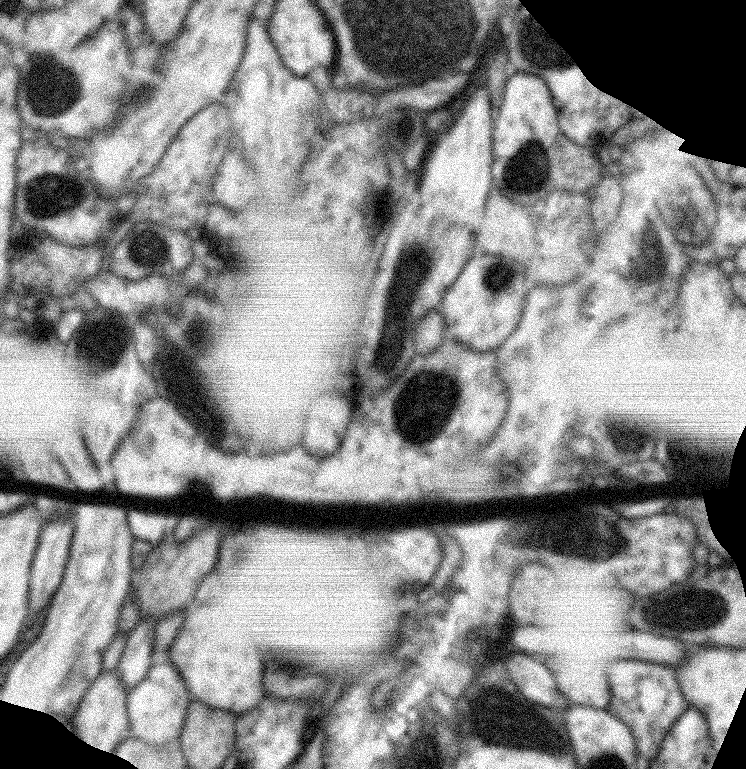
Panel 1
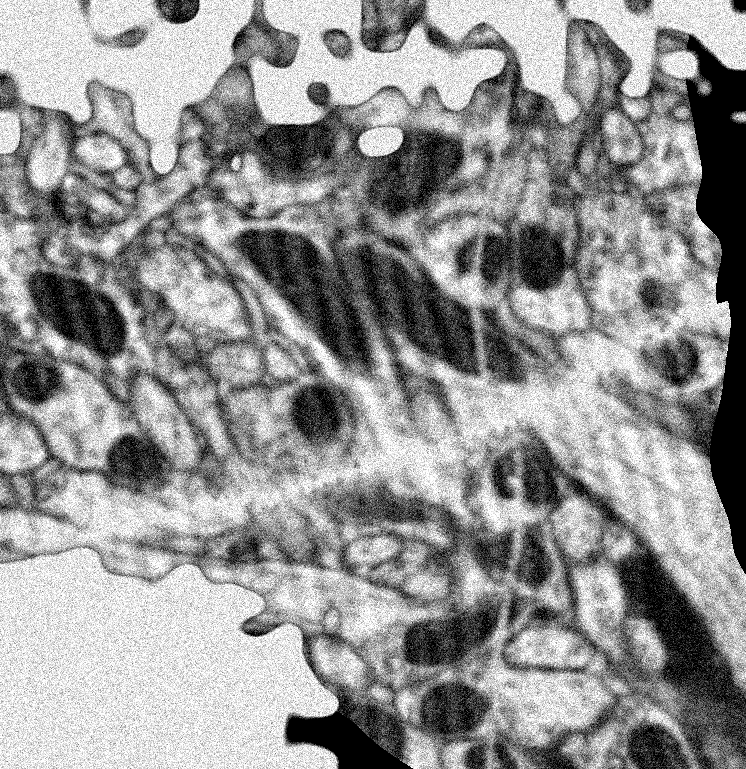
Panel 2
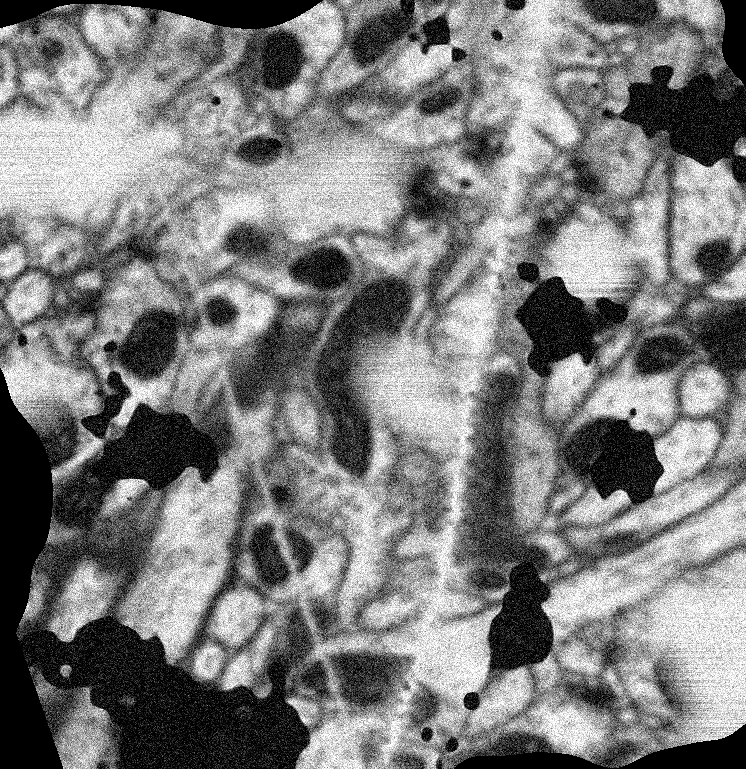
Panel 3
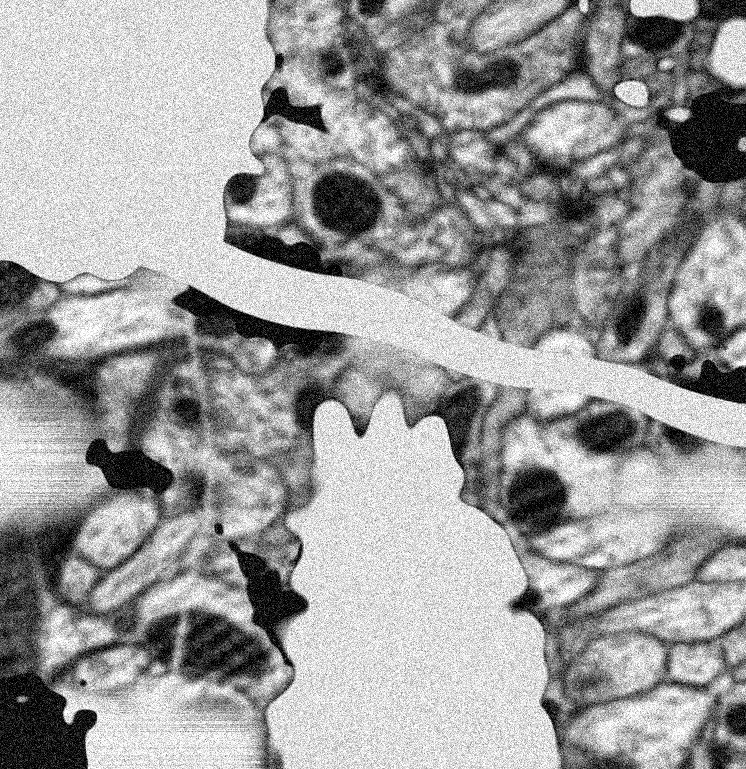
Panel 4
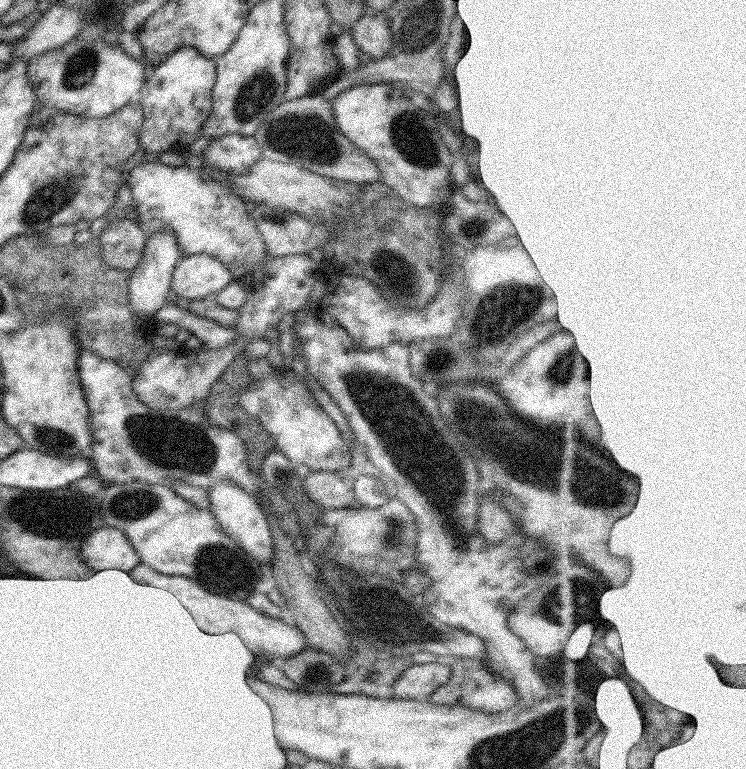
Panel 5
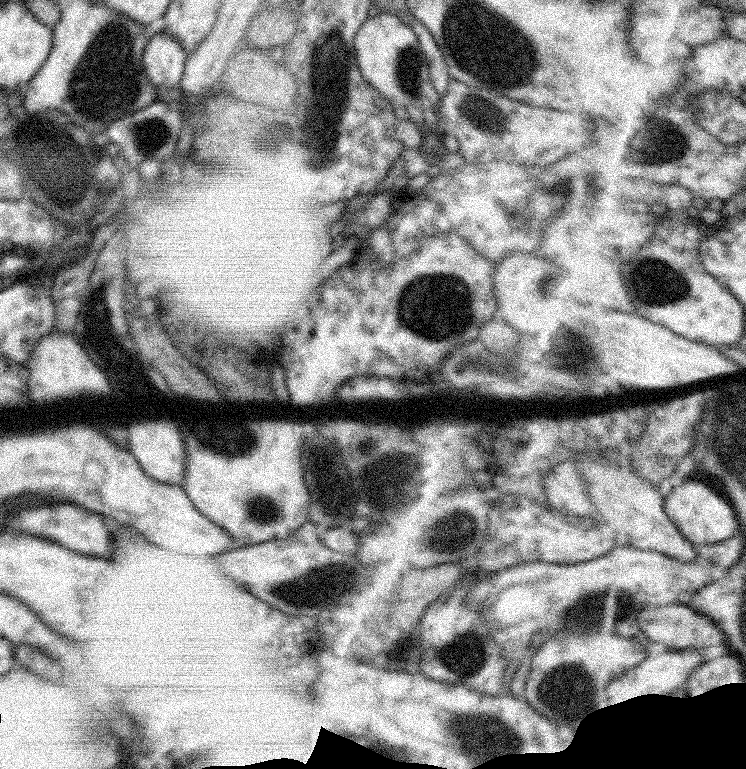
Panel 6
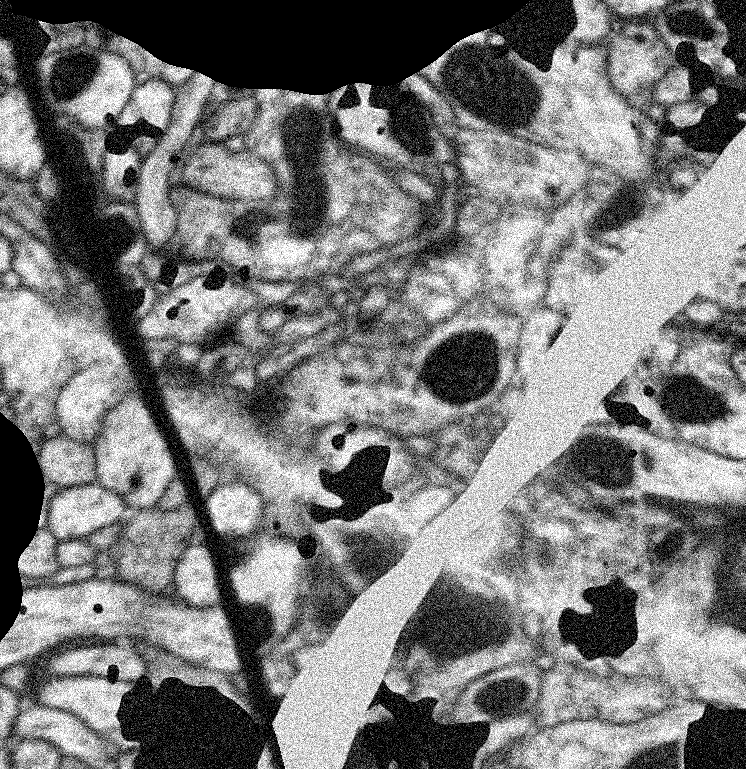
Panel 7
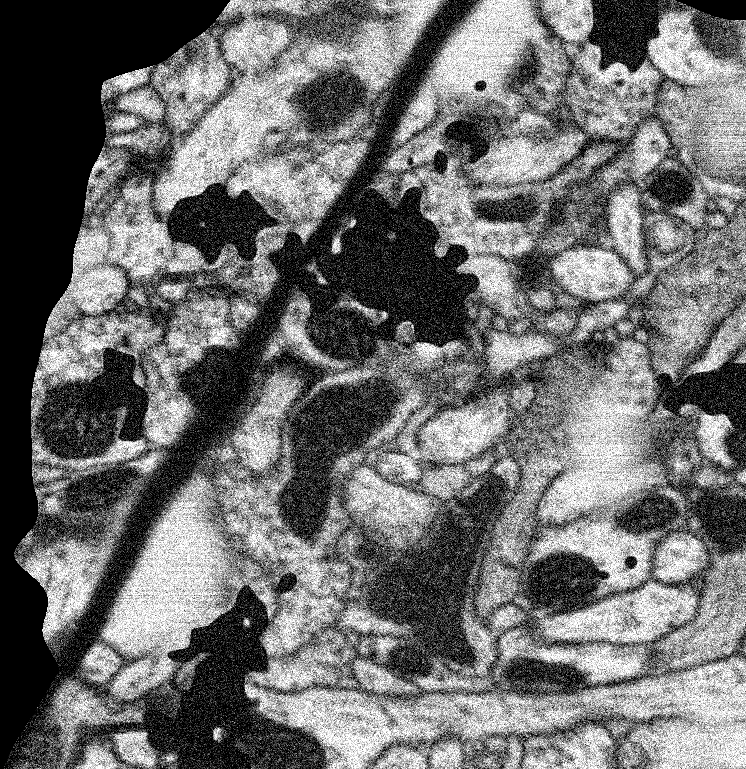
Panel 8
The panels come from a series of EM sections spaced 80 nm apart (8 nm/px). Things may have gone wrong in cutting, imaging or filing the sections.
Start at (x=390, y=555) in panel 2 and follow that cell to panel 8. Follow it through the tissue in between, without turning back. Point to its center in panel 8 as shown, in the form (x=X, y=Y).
(x=373, y=678)

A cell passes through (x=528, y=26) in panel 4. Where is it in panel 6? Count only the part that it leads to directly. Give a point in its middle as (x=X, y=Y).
(x=247, y=75)

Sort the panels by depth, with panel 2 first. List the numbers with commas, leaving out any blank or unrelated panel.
2, 5, 3, 8, 4, 7, 6, 1

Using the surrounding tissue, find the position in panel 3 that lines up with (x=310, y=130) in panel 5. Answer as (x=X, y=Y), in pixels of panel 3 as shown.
(x=372, y=25)

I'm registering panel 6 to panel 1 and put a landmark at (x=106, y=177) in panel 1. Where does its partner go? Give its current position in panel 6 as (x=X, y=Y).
(x=509, y=603)

